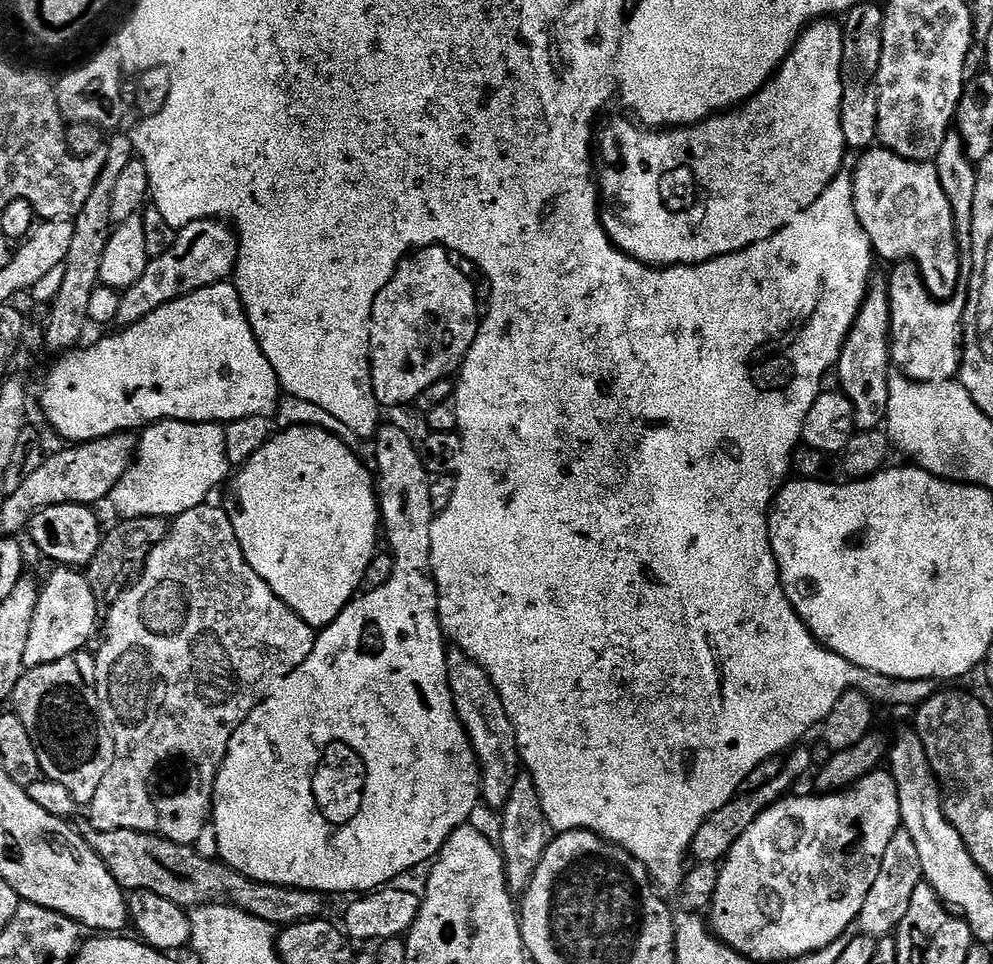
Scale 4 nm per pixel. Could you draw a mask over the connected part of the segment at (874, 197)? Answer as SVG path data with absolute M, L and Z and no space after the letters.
M873 146L861 156L864 157L857 162L852 172L854 210L858 214L858 222L862 222L862 230L866 230L870 238L873 253L887 262L912 261L920 269L920 275L924 277L929 289L934 290L936 299L950 299L962 284L960 248L956 245L958 229L946 190L942 190L935 163L907 160L883 146Z

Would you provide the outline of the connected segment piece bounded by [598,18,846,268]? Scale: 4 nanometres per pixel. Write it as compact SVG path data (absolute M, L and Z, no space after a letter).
M835 19L813 20L800 34L799 40L782 63L780 71L743 104L709 116L698 124L689 124L679 130L645 130L631 119L612 120L598 136L598 187L601 194L600 220L612 244L627 256L654 268L672 268L686 264L704 264L719 256L741 252L782 230L794 218L801 216L818 197L828 189L830 182L845 167L846 145L842 134L842 50L844 30Z

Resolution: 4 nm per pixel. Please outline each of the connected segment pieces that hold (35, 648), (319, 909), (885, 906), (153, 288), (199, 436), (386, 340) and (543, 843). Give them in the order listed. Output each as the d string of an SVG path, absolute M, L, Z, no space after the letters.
M67 566L52 571L56 572L49 574L36 598L34 622L30 622L30 638L26 638L25 669L46 666L50 662L58 662L58 658L85 651L96 632L98 605L87 575Z
M91 826L85 828L82 832L84 841L96 851L98 858L102 858L121 888L128 892L153 892L158 894L158 898L166 898L185 910L200 908L204 904L232 904L273 926L302 924L305 920L325 915L325 897L321 893L251 880L238 874L238 870L229 864L196 851L191 844L170 842L161 836L151 836L138 830L100 832Z
M903 830L896 832L886 846L886 858L882 858L878 878L874 878L874 886L870 894L866 894L866 902L862 902L859 931L865 936L891 937L899 928L902 918L906 918L906 910L910 910L910 898L923 879L922 862L918 858L917 848L914 847L914 838L910 838L910 834Z
M223 219L191 220L185 228L177 231L176 241L172 246L149 259L146 274L142 278L138 278L138 282L134 286L123 289L116 324L120 326L133 324L142 318L146 318L146 314L158 310L163 304L177 300L179 296L185 296L194 290L205 288L211 284L225 283L235 273L238 257L240 257L240 241L235 231Z
M157 420L154 424L149 424L139 433L138 443L136 445L136 454L132 465L124 471L124 477L112 487L110 504L113 504L121 513L121 517L129 516L162 516L165 518L175 518L183 514L186 510L194 510L199 504L205 503L208 496L220 483L227 481L230 476L230 465L228 455L226 454L226 434L220 424L195 424L189 420Z
M433 246L413 251L401 260L390 282L386 282L378 298L374 298L370 322L372 385L376 401L385 409L396 408L399 404L411 405L418 394L426 390L426 386L434 386L434 382L449 379L464 363L470 346L476 340L482 308L476 305L475 286L455 262L447 248Z
M521 774L514 782L514 788L510 790L510 798L506 798L500 816L500 840L498 836L498 847L504 859L504 873L508 883L508 891L513 897L523 897L524 891L530 886L530 878L534 870L538 870L538 862L542 862L542 854L548 848L550 829L548 819L542 810L542 802L538 798L538 790L534 786L531 775Z

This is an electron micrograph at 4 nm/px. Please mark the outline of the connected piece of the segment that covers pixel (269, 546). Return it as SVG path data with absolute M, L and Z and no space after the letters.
M294 425L273 434L264 443L262 450L258 450L258 454L250 457L245 464L239 465L237 472L240 473L237 476L235 473L230 480L232 489L228 492L226 511L234 526L234 534L238 534L238 546L242 546L242 554L246 558L246 562L250 562L254 574L258 574L258 578L262 578L262 582L266 582L270 586L270 590L274 590L274 594L278 594L278 598L282 598L282 602L286 602L286 606L290 606L290 610L297 612L314 630L323 630L333 624L338 618L338 614L342 614L344 607L361 591L366 566L370 566L370 562L378 551L376 539L381 539L382 536L380 502L373 473L370 471L369 465L367 468L354 453L356 452L352 446L347 445L332 432L316 428L314 425Z

